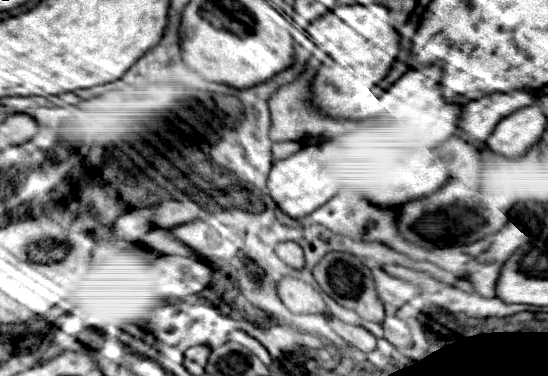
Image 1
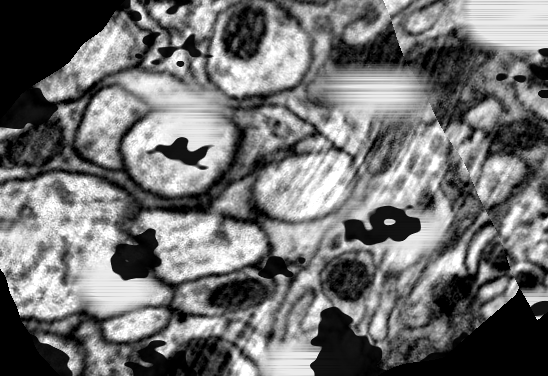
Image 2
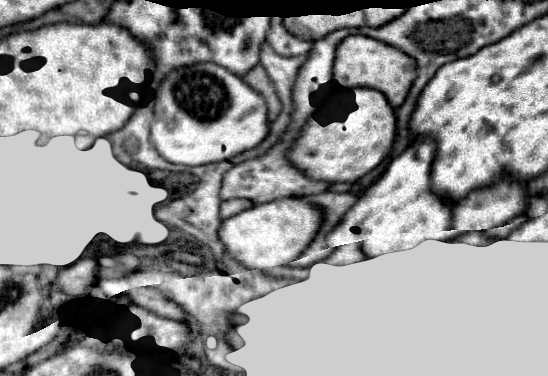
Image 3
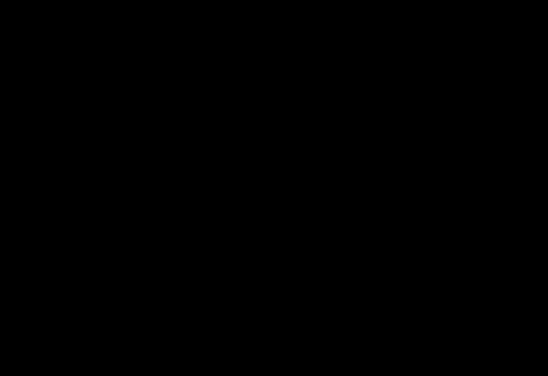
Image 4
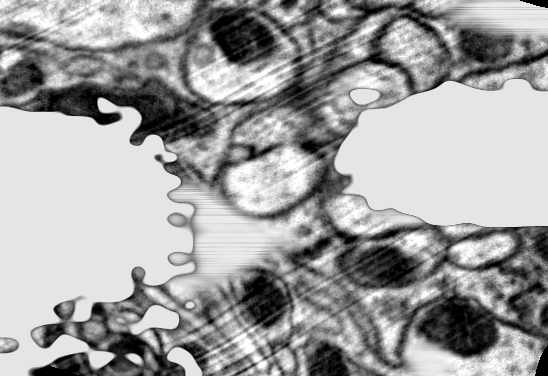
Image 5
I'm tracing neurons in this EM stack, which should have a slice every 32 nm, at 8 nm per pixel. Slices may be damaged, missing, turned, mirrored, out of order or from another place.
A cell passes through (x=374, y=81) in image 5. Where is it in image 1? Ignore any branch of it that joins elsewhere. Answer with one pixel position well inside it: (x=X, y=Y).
(x=349, y=52)

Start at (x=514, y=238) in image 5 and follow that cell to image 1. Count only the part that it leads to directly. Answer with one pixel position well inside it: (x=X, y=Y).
(x=524, y=127)

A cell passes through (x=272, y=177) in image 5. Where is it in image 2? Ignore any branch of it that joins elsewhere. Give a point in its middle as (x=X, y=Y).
(x=313, y=187)

